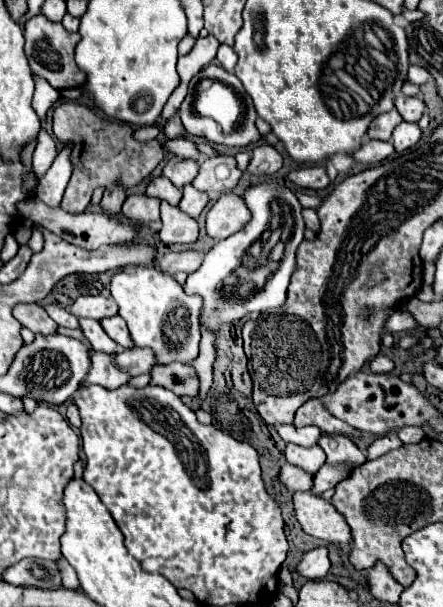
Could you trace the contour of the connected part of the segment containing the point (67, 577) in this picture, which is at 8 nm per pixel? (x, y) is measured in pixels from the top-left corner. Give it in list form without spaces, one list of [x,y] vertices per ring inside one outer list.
[[[59,557],[55,563],[57,563],[59,571],[61,571],[63,585],[69,587],[69,589],[77,589],[77,587],[79,587],[79,581],[77,581],[77,577],[75,577],[75,569],[71,569],[71,565],[67,563],[67,559],[65,559],[65,557]]]

